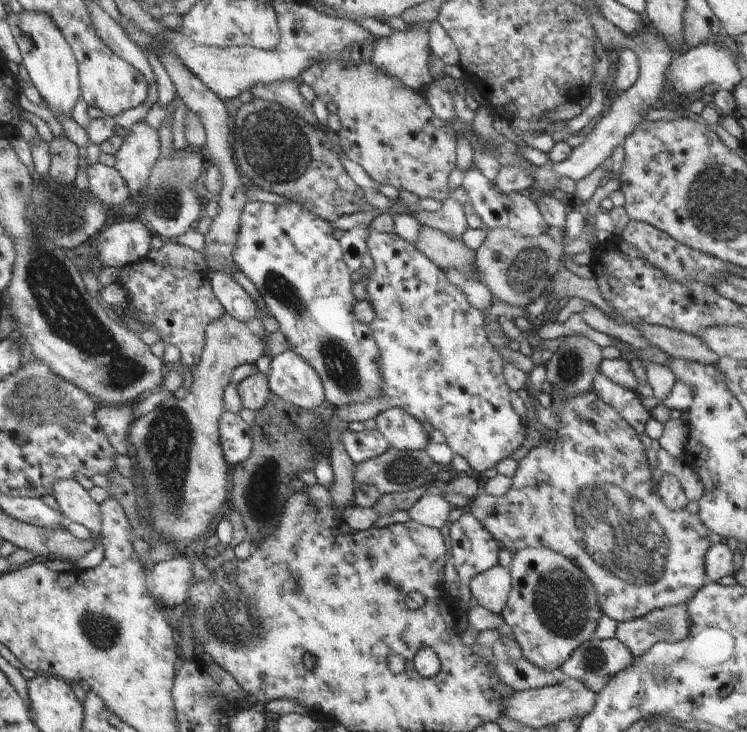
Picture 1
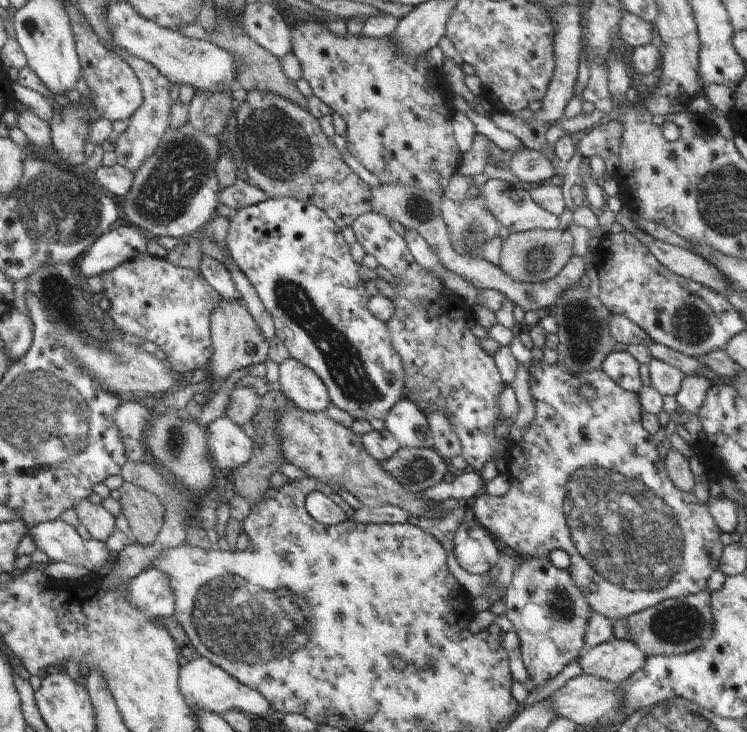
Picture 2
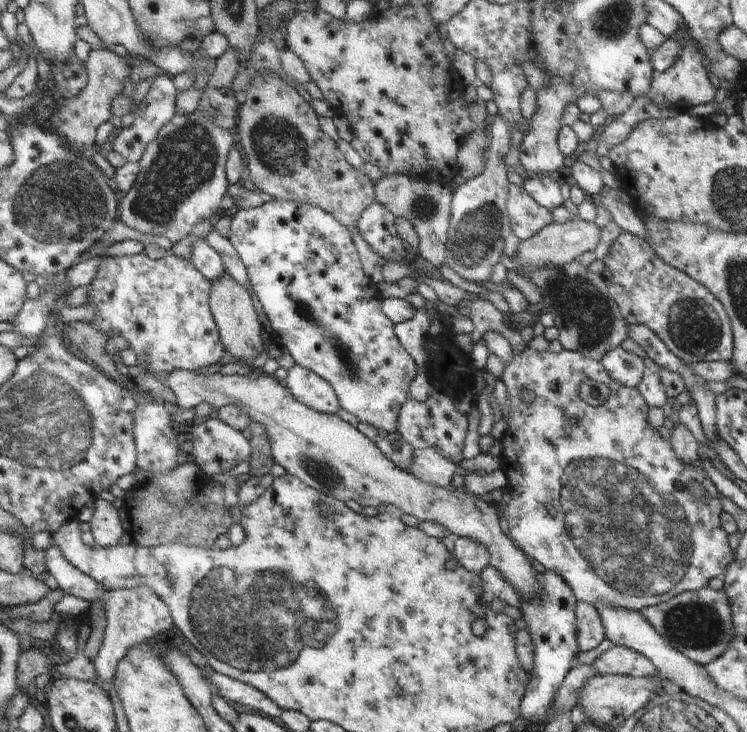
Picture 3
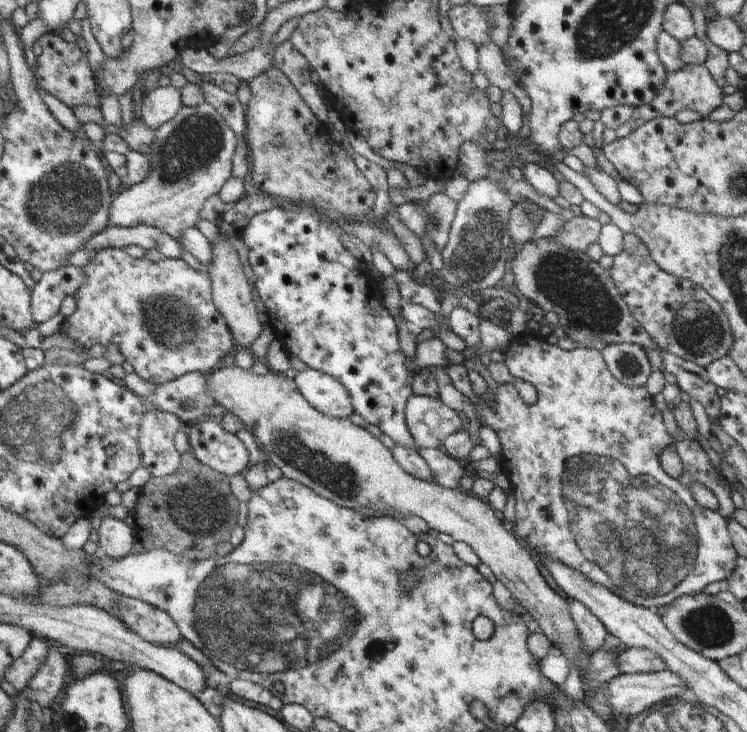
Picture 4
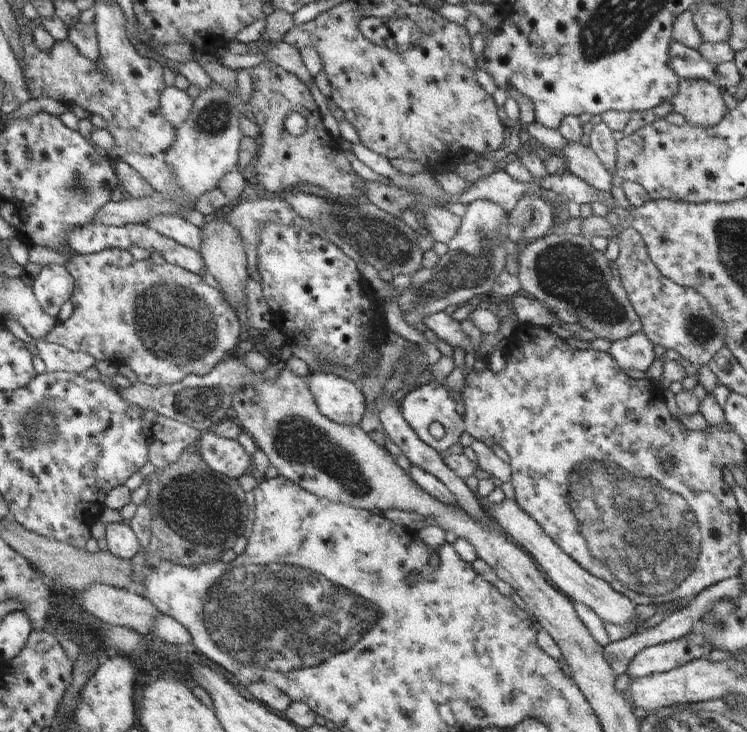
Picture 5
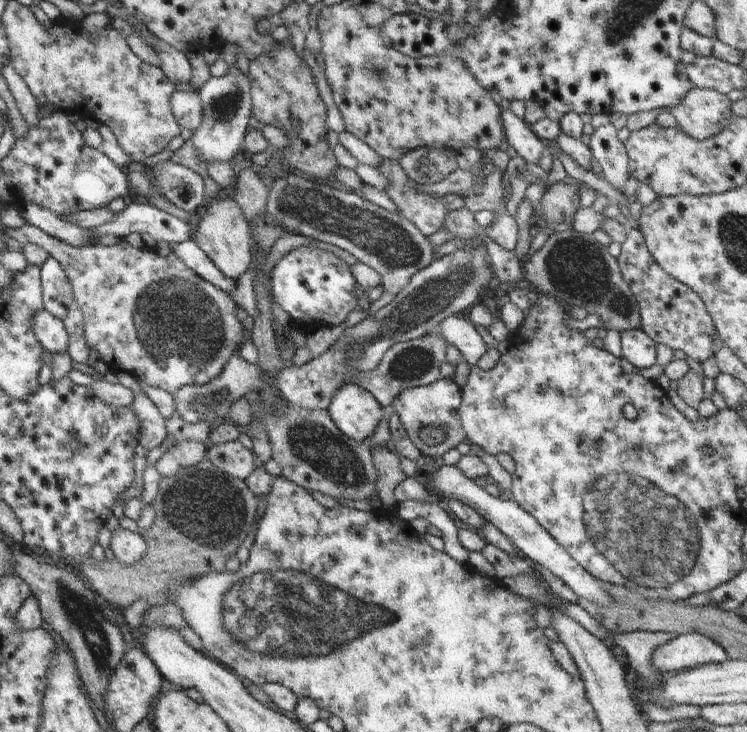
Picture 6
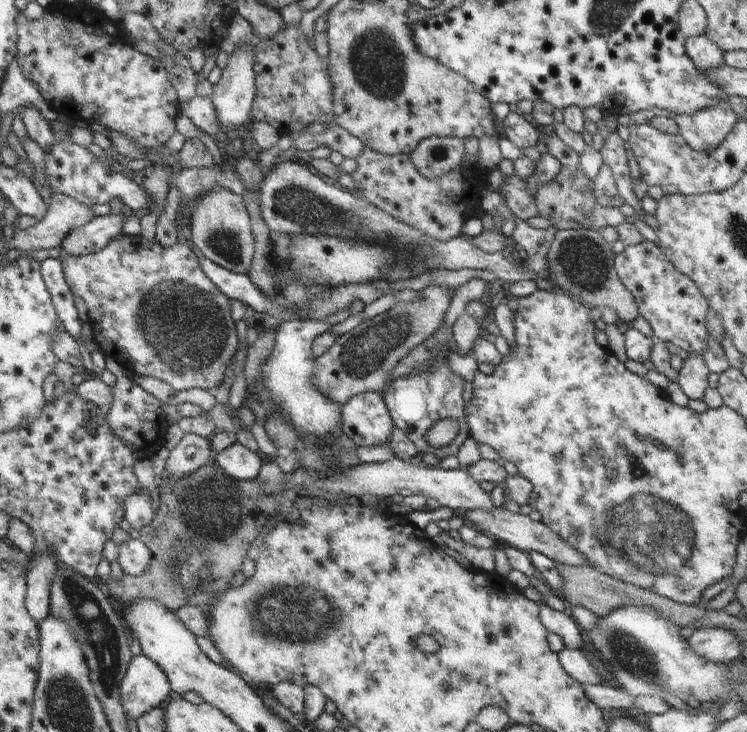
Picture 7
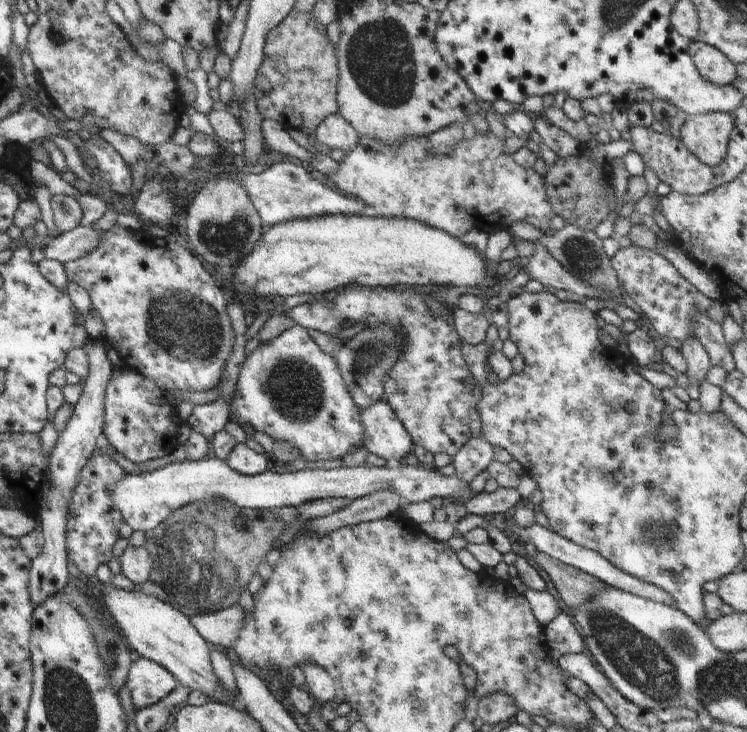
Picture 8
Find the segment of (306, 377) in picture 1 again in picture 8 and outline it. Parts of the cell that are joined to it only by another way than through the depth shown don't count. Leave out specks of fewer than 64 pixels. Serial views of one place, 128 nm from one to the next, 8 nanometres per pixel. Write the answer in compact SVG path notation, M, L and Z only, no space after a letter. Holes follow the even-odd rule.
M385 400L360 409L360 422L364 428L362 444L368 453L388 462L405 463L414 442Z

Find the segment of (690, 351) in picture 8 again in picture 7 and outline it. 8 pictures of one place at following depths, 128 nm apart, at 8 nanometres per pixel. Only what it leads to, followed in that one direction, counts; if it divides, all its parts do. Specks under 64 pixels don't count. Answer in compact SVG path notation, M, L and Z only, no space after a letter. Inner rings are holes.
M690 354L679 370L678 384L689 400L701 400L708 388L708 366L702 356Z

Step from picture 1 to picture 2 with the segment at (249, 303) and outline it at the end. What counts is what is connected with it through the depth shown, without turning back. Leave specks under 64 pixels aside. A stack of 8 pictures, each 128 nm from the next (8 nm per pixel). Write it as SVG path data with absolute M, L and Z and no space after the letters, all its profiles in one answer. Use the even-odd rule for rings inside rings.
M202 254L198 270L221 298L228 302L241 302L241 296L234 286L230 271L222 262L218 262L216 258L210 258L208 254Z

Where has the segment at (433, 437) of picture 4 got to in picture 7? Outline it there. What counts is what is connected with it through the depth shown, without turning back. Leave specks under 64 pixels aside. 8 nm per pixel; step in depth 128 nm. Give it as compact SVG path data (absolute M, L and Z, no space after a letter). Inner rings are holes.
M438 354L434 358L436 364L430 372L422 376L406 376L406 378L396 378L384 387L381 397L388 408L390 418L395 426L402 430L417 448L418 453L434 454L436 458L456 456L464 441L471 436L469 426L465 419L464 379L459 374L453 372L449 366L448 354ZM452 418L459 424L459 432L446 447L436 448L428 444L425 439L426 433L437 422L442 419Z

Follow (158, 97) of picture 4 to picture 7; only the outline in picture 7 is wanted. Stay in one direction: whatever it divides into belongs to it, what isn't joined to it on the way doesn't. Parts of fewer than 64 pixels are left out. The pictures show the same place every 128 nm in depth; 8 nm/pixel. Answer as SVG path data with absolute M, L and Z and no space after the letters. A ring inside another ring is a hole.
M196 95L194 98L190 98L188 102L179 104L178 108L179 114L192 121L192 124L198 126L202 132L206 132L210 136L218 134L220 120L216 116L216 108L214 108L212 100L208 97Z

